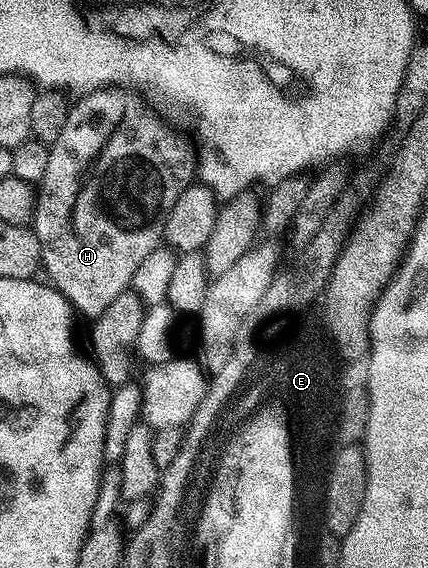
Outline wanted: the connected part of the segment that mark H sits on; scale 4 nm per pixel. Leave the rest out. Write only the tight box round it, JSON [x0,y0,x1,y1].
[32,89,196,317]

